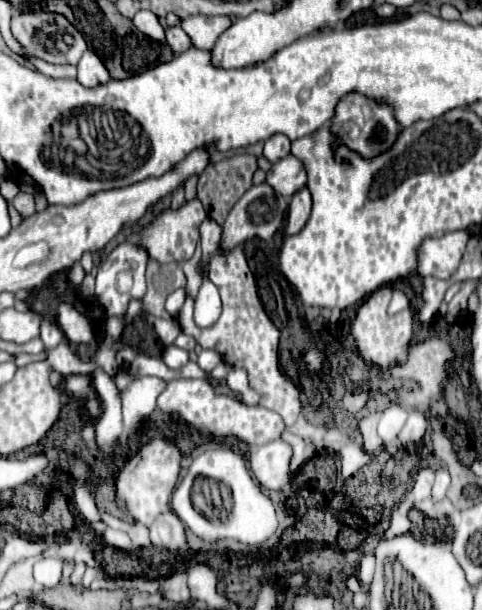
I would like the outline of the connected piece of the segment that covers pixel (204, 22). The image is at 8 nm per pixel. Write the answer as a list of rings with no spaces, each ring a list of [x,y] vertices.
[[[189,16],[181,26],[195,48],[211,50],[215,40],[219,40],[219,36],[231,26],[231,20],[227,16]]]

